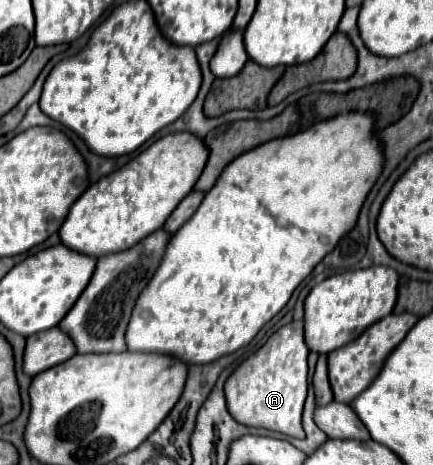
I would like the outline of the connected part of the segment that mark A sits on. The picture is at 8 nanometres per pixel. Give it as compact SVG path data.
M290 322L282 326L278 332L274 332L268 342L254 352L250 358L246 358L226 380L226 398L228 398L228 410L232 410L232 416L236 422L244 422L246 426L256 426L256 428L268 428L274 432L282 432L286 436L294 438L304 438L302 430L302 406L306 400L308 392L308 346L304 342L304 322Z

